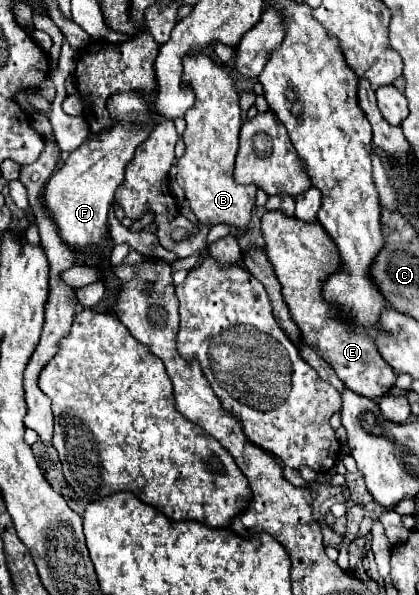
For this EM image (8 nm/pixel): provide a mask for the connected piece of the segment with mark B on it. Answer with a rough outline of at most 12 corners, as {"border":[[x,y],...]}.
{"border":[[185,56],[187,148],[177,184],[201,224],[247,230],[257,186],[233,178],[239,94],[223,68]]}

